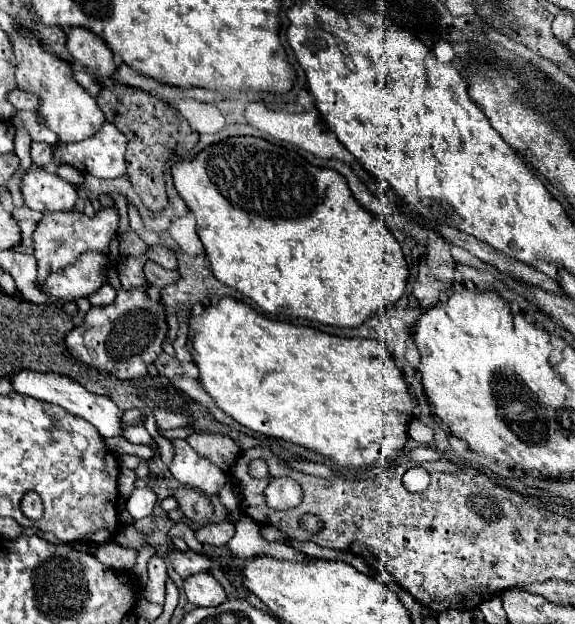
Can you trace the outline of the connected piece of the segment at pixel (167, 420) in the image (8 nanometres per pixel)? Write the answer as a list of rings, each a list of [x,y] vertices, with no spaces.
[[[154,409],[154,417],[156,417],[156,423],[158,423],[158,429],[176,429],[176,427],[182,427],[186,425],[186,415],[178,415],[178,413],[172,413],[168,409]]]

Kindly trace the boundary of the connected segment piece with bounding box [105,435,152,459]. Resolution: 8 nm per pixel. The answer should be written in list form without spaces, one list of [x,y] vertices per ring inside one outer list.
[[[121,435],[109,438],[109,440],[105,439],[105,444],[109,450],[119,456],[128,454],[138,455],[138,457],[144,457],[144,459],[152,459],[152,449],[150,447],[148,449],[146,447],[138,447],[138,445],[130,443]]]

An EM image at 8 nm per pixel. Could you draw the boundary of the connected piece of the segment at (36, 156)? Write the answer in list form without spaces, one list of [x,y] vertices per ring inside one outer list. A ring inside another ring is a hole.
[[[34,141],[30,153],[32,153],[32,161],[40,167],[50,165],[50,161],[52,161],[52,145],[48,145],[48,143],[36,143]]]

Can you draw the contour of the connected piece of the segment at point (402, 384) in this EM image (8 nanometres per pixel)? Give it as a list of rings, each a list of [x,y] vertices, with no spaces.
[[[224,297],[224,299],[218,299],[216,303],[210,303],[208,307],[204,307],[204,311],[200,315],[190,315],[190,319],[188,319],[188,351],[192,353],[192,359],[200,371],[198,381],[202,383],[204,391],[216,401],[216,405],[224,413],[228,413],[234,421],[238,421],[240,425],[244,425],[252,431],[258,431],[258,433],[264,433],[270,437],[278,437],[284,441],[294,441],[294,443],[308,447],[316,453],[322,453],[322,455],[330,457],[332,461],[336,461],[338,465],[350,467],[350,469],[360,469],[360,467],[372,465],[382,459],[394,459],[396,453],[404,447],[404,443],[408,439],[408,421],[412,417],[416,403],[408,395],[408,383],[404,381],[402,371],[394,365],[394,357],[387,352],[385,345],[382,345],[378,339],[336,337],[336,335],[316,331],[312,327],[284,323],[284,321],[272,321],[272,319],[256,313],[250,305],[246,305],[234,297]]]

